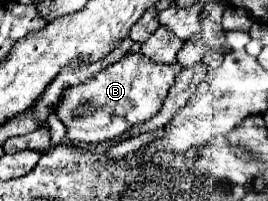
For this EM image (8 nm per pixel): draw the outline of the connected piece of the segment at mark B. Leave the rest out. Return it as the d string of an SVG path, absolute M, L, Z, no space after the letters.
M128 52L122 60L106 66L86 82L66 88L60 104L54 108L54 114L66 126L66 138L74 144L98 144L112 140L124 134L130 126L140 124L140 120L144 122L152 118L160 110L160 104L180 70L182 68L178 64L164 66L148 60L148 56L140 52Z

